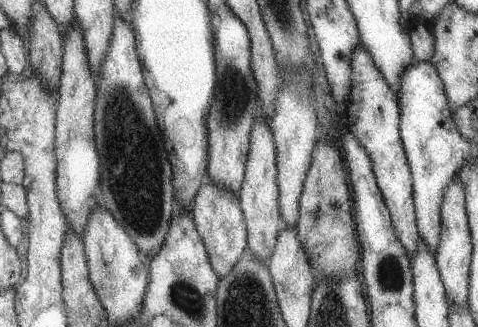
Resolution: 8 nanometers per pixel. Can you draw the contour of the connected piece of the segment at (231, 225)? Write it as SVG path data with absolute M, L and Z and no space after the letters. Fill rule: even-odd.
M206 178L197 189L189 211L197 234L204 244L209 264L218 276L225 276L246 251L246 228L238 197L227 189L219 188Z

